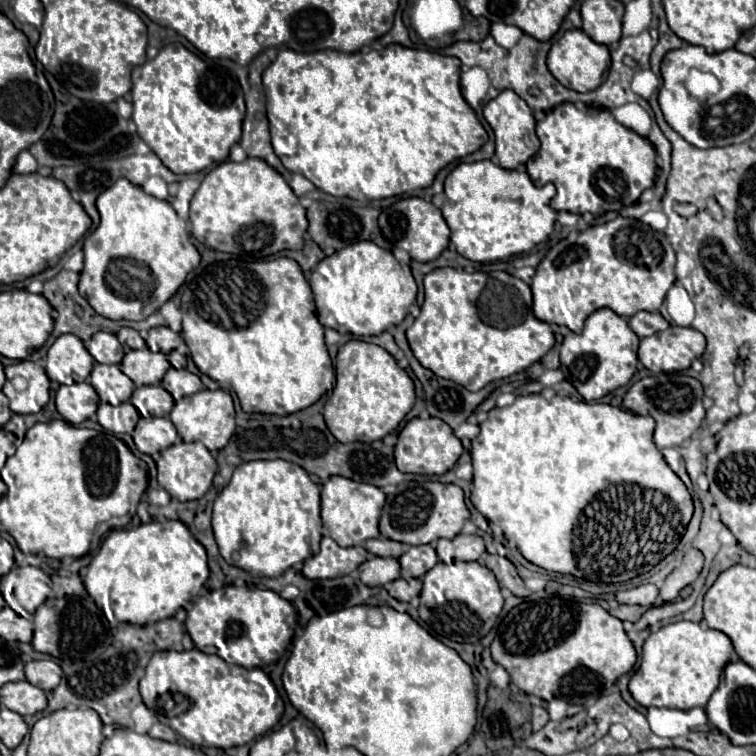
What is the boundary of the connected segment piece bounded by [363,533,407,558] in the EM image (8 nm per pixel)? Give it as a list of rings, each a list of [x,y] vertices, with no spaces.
[[[380,535],[373,540],[367,540],[363,544],[363,548],[367,548],[371,554],[375,556],[391,556],[391,558],[399,558],[403,552],[407,552],[407,546],[395,540],[387,540]]]

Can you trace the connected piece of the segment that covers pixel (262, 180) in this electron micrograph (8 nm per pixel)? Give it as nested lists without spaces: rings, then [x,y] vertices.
[[[247,158],[241,164],[227,160],[215,166],[191,200],[189,222],[191,234],[201,244],[229,254],[245,252],[253,258],[303,248],[303,234],[307,230],[307,216],[299,198],[285,178],[259,158]]]

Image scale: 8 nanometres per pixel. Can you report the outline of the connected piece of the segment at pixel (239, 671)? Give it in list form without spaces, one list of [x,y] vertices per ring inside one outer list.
[[[184,625],[181,646],[183,652],[155,652],[139,682],[145,706],[155,712],[161,724],[173,728],[191,744],[227,750],[255,740],[279,722],[283,700],[263,670],[247,670],[227,664],[219,656],[199,652],[197,648],[192,650],[195,645]]]

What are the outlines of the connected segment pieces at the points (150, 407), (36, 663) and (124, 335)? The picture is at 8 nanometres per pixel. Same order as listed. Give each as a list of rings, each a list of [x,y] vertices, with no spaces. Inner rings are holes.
[[[141,386],[133,392],[131,404],[139,410],[141,416],[169,416],[175,400],[167,396],[167,390],[163,386]]]
[[[33,660],[25,664],[27,682],[39,686],[41,690],[53,690],[61,682],[63,670],[53,660]]]
[[[121,328],[121,330],[117,332],[117,338],[119,338],[119,342],[121,342],[125,348],[145,348],[143,336],[141,336],[137,330],[133,330],[133,328]]]

